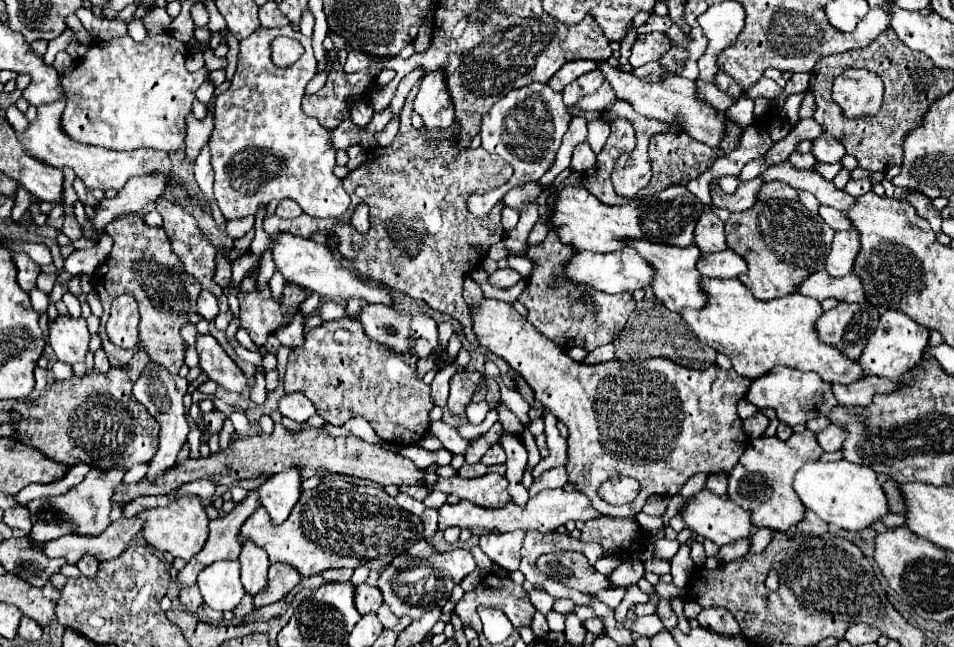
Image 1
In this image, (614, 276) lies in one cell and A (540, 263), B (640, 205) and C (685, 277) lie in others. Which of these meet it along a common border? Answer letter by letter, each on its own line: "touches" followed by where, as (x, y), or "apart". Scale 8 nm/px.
A: touches (595, 288)
B: touches (602, 252)
C: touches (647, 260)

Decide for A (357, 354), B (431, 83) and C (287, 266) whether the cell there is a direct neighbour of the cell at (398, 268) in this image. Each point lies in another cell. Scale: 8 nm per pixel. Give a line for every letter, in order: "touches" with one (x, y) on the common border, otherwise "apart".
A: apart
B: touches (440, 130)
C: touches (369, 281)

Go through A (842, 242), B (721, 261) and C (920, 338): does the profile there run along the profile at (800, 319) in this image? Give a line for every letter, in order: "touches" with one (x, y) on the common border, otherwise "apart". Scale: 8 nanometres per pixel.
A: apart
B: touches (720, 278)
C: touches (862, 365)

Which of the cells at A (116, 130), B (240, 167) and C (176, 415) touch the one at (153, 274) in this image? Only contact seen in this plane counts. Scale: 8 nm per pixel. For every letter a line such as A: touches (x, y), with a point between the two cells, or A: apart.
A: apart
B: apart
C: touches (164, 367)

